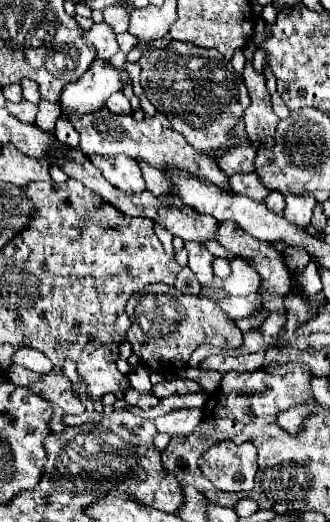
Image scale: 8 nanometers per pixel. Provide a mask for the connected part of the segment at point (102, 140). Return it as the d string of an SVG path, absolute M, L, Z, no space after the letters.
M102 109L98 113L90 113L82 117L78 113L72 113L70 123L80 133L80 149L86 155L128 155L128 157L148 157L150 155L150 165L154 165L156 169L176 167L190 175L202 177L204 181L230 189L216 159L192 149L190 143L178 131L172 129L170 121L163 113L157 112L154 116L142 121L134 121L132 115L116 115L108 109Z

